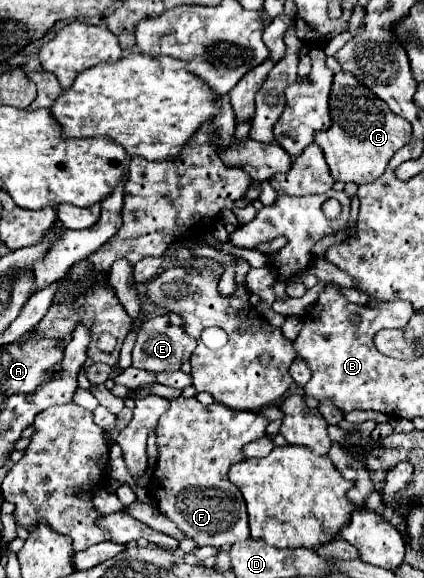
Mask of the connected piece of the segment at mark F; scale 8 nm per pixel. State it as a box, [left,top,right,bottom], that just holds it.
[150,398,268,546]

